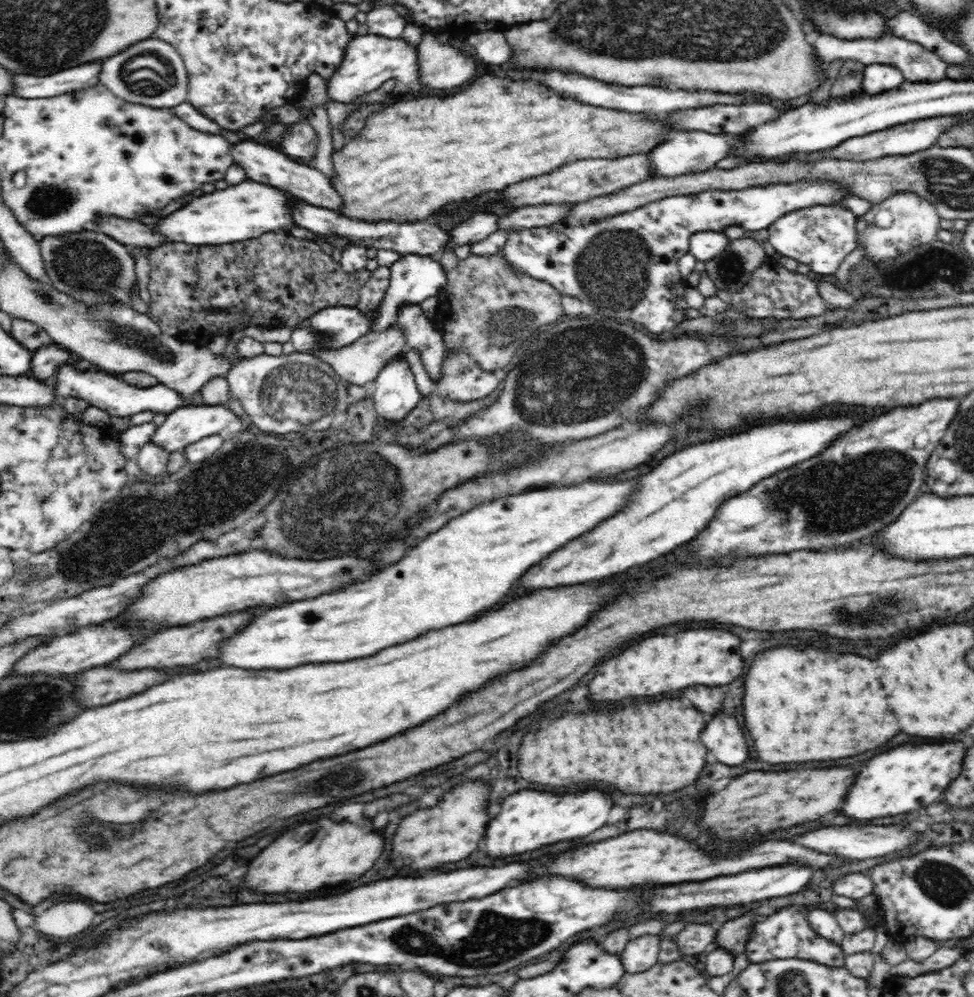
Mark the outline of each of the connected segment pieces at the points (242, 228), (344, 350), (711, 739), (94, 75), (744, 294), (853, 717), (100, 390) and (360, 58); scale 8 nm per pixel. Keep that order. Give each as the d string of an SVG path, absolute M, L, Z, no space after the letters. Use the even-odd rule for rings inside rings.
M246 179L226 190L215 190L194 198L176 209L152 227L162 233L168 242L184 242L186 245L223 245L243 241L268 232L282 231L295 226L292 221L293 198L275 186Z
M397 327L386 328L383 331L371 330L368 334L356 339L351 345L346 345L337 349L322 347L312 351L311 354L320 358L324 362L328 362L337 372L337 376L350 383L362 387L366 382L372 382L380 374L380 371L386 364L394 359L406 347L406 339L404 333Z
M716 714L702 730L702 744L716 756L718 762L738 766L748 758L748 744L742 726L724 714Z
M90 62L44 76L10 72L13 95L20 98L50 98L88 89L98 84L100 69L100 62Z
M769 259L764 262L740 291L718 290L717 294L731 308L741 312L743 317L766 318L808 318L808 316L820 316L828 310L828 304L822 300L816 282L808 280L804 274L790 272L780 264Z
M772 648L756 656L744 690L744 722L758 756L768 764L826 762L856 756L886 744L900 732L894 712L884 706L876 662L856 654Z
M73 361L70 363L62 363L56 370L56 384L54 389L58 395L63 397L74 396L74 398L82 398L86 402L99 410L105 411L110 416L130 416L145 411L157 413L170 413L177 410L178 407L185 407L186 399L176 393L174 389L158 383L157 385L140 388L130 385L113 373L106 373L96 368L79 370L74 368Z
M375 34L356 35L348 41L344 58L335 73L325 82L327 97L343 103L350 103L358 96L374 91L386 80L394 78L397 96L410 96L419 90L419 66L417 46L409 45L403 38L384 38Z

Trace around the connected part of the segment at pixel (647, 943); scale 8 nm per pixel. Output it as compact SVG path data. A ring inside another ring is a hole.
M644 935L629 940L619 953L625 972L641 973L657 963L660 952L659 935Z

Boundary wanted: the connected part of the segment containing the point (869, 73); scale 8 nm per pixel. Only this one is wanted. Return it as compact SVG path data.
M889 64L865 65L860 89L861 92L874 96L874 94L892 90L904 81L904 75L895 66Z

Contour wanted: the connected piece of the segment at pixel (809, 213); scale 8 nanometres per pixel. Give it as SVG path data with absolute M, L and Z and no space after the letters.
M836 204L796 209L778 217L767 226L767 241L778 254L792 258L798 263L808 264L812 272L834 274L838 266L844 262L844 258L857 246L857 218L854 213Z

